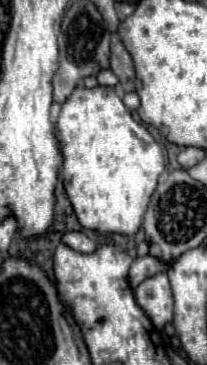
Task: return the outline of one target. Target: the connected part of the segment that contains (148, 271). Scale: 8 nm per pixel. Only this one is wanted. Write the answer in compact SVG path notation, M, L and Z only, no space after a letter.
M144 255L144 257L138 257L132 267L130 267L130 275L128 275L128 281L132 287L136 287L142 279L158 273L158 271L168 271L168 265L164 261L160 261L158 257L152 257L152 255Z

